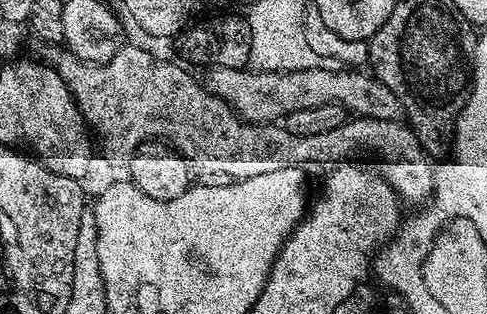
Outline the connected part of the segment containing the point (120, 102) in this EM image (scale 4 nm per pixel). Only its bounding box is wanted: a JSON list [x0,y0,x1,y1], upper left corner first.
[42,43,434,201]

